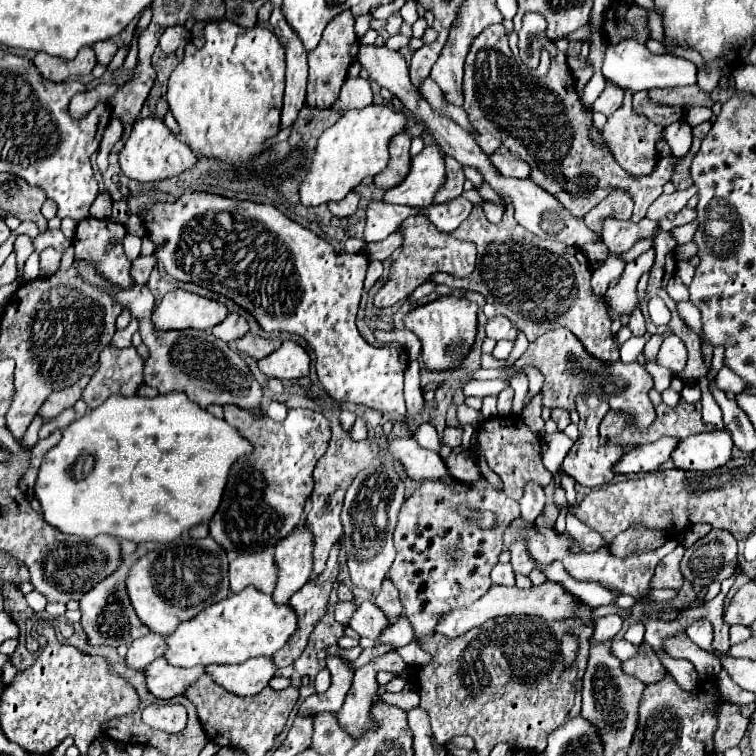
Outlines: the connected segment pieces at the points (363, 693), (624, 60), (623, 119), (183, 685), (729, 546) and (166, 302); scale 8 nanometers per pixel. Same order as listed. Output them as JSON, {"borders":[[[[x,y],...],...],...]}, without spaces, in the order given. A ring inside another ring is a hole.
{"borders":[[[[389,651],[381,657],[375,657],[365,667],[361,667],[355,673],[353,687],[349,689],[343,709],[337,711],[339,723],[345,731],[351,731],[353,737],[361,735],[365,729],[373,727],[373,721],[369,719],[369,707],[373,703],[373,695],[379,689],[377,673],[391,667],[391,671],[401,671],[405,667],[405,661],[397,651]]],[[[623,39],[617,45],[609,45],[603,63],[603,77],[621,89],[647,91],[653,87],[683,87],[697,82],[697,67],[691,61],[677,57],[673,53],[655,55],[643,43],[635,39]]],[[[625,95],[623,105],[609,115],[607,125],[601,129],[603,139],[609,143],[609,149],[613,151],[617,163],[631,175],[647,175],[653,171],[655,163],[657,163],[657,151],[655,151],[655,143],[661,139],[661,131],[663,127],[649,123],[649,119],[645,119],[643,115],[637,115],[631,109],[631,95]]],[[[165,657],[155,659],[147,669],[147,687],[155,697],[167,699],[183,695],[191,683],[195,683],[199,677],[205,675],[205,667],[175,667]]],[[[711,529],[681,559],[681,573],[693,585],[711,585],[733,575],[737,565],[737,541],[721,529]]],[[[175,289],[167,293],[153,311],[157,329],[209,329],[227,317],[227,307],[219,301]]]]}

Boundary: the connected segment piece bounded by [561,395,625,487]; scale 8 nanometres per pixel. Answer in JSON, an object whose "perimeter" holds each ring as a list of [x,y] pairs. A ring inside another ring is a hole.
{"perimeter":[[[593,395],[589,397],[581,397],[577,401],[577,411],[581,415],[581,421],[579,421],[579,439],[575,441],[575,445],[571,447],[571,451],[567,453],[565,461],[561,463],[561,469],[571,475],[577,483],[581,485],[587,485],[587,487],[599,487],[599,485],[605,485],[609,483],[617,473],[615,473],[615,465],[621,461],[621,457],[625,455],[623,447],[613,447],[613,445],[601,445],[599,443],[599,433],[597,433],[597,427],[599,427],[605,413],[609,411],[609,405]]]}

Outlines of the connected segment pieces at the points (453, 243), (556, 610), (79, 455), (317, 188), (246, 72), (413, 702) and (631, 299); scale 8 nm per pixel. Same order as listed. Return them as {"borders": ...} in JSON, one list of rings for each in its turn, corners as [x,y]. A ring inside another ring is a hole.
{"borders":[[[[419,215],[413,219],[405,219],[405,223],[401,223],[401,229],[405,235],[405,241],[401,245],[401,255],[391,267],[389,281],[375,295],[373,299],[375,307],[391,307],[397,301],[407,299],[421,283],[429,281],[431,273],[443,271],[453,277],[469,277],[473,273],[475,259],[477,259],[477,251],[473,243],[459,241],[455,237],[449,237],[447,233],[437,233],[433,223],[429,223],[429,219]]],[[[547,581],[539,587],[529,587],[529,589],[519,589],[519,587],[499,587],[493,585],[481,601],[473,603],[473,607],[467,609],[457,609],[451,611],[449,615],[445,615],[445,619],[441,619],[441,623],[437,624],[435,632],[449,635],[449,637],[457,637],[465,631],[469,631],[471,627],[483,625],[487,619],[499,617],[499,615],[537,615],[543,617],[545,621],[565,621],[565,619],[579,619],[583,623],[591,623],[593,621],[593,607],[581,603],[573,593],[569,593],[561,583],[557,581]]],[[[171,391],[167,395],[157,395],[157,397],[141,397],[141,395],[133,395],[133,397],[123,397],[123,395],[113,395],[109,397],[101,407],[85,413],[83,417],[75,419],[69,427],[65,427],[63,431],[63,439],[59,441],[59,445],[55,445],[43,459],[41,469],[39,469],[39,477],[35,483],[35,495],[41,503],[43,509],[43,517],[49,525],[65,531],[65,533],[73,533],[85,539],[97,537],[101,533],[107,533],[111,537],[117,539],[129,539],[135,543],[145,543],[145,541],[155,541],[155,543],[171,543],[173,539],[181,537],[183,533],[187,533],[189,529],[207,523],[215,511],[219,509],[219,503],[223,499],[225,487],[227,487],[227,479],[231,473],[233,463],[239,457],[247,457],[253,453],[253,445],[249,439],[245,439],[235,427],[231,427],[225,419],[217,419],[213,417],[207,409],[201,409],[195,401],[191,401],[185,393],[179,391]]],[[[367,105],[363,109],[345,111],[343,117],[317,141],[311,171],[299,189],[301,203],[315,207],[321,203],[339,201],[365,177],[375,177],[377,173],[381,173],[387,167],[389,141],[395,135],[405,133],[405,127],[407,115],[403,111],[395,111],[389,105]]],[[[227,19],[209,21],[203,29],[205,47],[197,49],[193,43],[185,47],[183,61],[169,77],[167,101],[179,125],[179,137],[191,147],[193,153],[223,161],[229,165],[243,165],[257,159],[265,151],[265,141],[281,131],[281,107],[285,85],[285,51],[271,29],[265,27],[239,27]]],[[[407,683],[405,689],[399,691],[399,693],[387,693],[385,691],[381,695],[381,701],[389,703],[389,705],[393,703],[393,705],[405,709],[405,711],[411,711],[411,709],[415,709],[419,705],[419,691],[417,691],[417,687],[413,687],[413,683]]],[[[653,249],[645,251],[635,261],[627,263],[617,285],[607,289],[605,297],[607,297],[607,303],[615,315],[631,313],[635,309],[635,305],[637,305],[637,295],[635,295],[637,283],[639,283],[641,275],[651,269],[651,265],[653,265]]]]}

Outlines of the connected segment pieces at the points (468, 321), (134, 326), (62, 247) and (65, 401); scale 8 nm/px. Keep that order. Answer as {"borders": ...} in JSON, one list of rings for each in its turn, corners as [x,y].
{"borders":[[[[437,297],[435,301],[417,305],[403,315],[405,327],[415,333],[423,345],[421,359],[427,371],[451,371],[461,365],[461,361],[467,357],[475,343],[477,311],[477,303],[461,301],[455,297]]],[[[132,319],[131,323],[129,323],[125,329],[117,329],[117,331],[115,331],[115,335],[113,335],[113,339],[111,339],[111,345],[119,347],[119,349],[129,347],[129,345],[131,345],[131,337],[133,337],[133,333],[138,331],[138,329],[139,322],[136,319]]],[[[51,229],[51,231],[45,231],[41,233],[37,239],[33,239],[33,249],[39,253],[43,251],[45,247],[53,247],[57,249],[59,253],[65,253],[69,247],[71,247],[71,241],[61,233],[61,229]]],[[[81,377],[81,381],[77,381],[73,387],[61,389],[61,391],[53,391],[53,395],[49,395],[49,399],[41,405],[41,417],[45,421],[57,417],[61,411],[65,411],[67,407],[75,405],[75,401],[81,397],[83,387],[89,383],[89,377]]]]}

